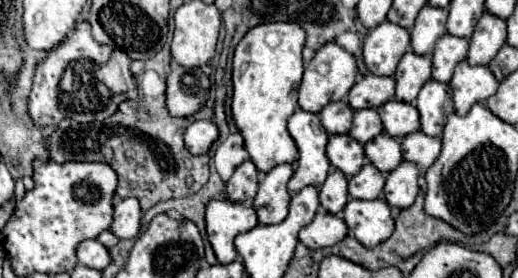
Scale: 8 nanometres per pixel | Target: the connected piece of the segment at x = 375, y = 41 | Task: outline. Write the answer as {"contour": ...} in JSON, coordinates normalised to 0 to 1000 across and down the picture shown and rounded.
{"contour":[[[739,76],[736,90],[712,104],[701,155],[701,212],[716,263],[759,270],[770,212],[790,176],[793,126],[782,97]]]}

